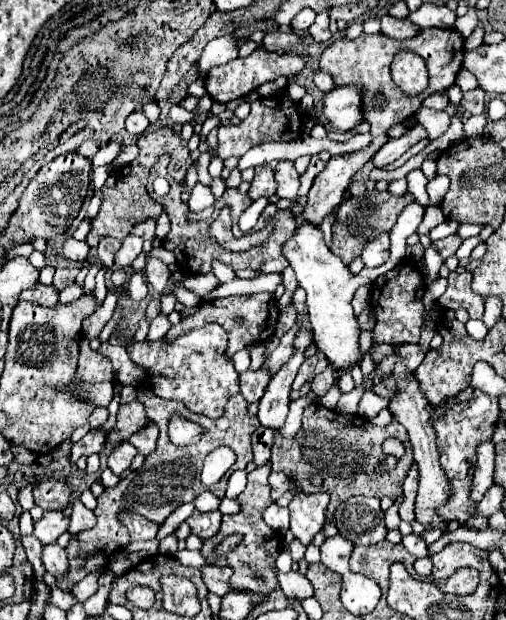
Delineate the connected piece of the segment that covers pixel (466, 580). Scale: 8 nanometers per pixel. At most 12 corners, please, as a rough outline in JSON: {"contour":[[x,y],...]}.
{"contour":[[463,568],[447,580],[420,577],[432,582],[445,594],[469,594],[479,582],[477,570]]}

